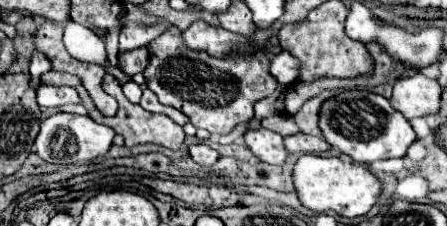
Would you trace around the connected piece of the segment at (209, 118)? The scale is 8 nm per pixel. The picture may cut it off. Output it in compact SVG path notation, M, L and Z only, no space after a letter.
M169 27L163 35L159 35L155 41L149 43L149 47L147 47L149 49L149 63L143 71L143 77L145 77L147 87L159 97L159 101L163 105L171 105L171 107L179 109L181 113L185 113L195 127L207 129L209 133L227 135L229 131L235 129L235 125L247 123L247 121L253 119L253 115L255 115L253 105L257 101L275 93L279 83L269 73L269 59L263 51L257 51L257 53L251 53L251 55L243 55L243 53L235 51L225 59L217 59L217 57L211 57L205 51L187 49L183 39L173 31L179 31L179 29Z

